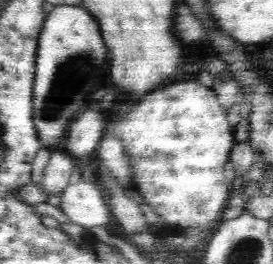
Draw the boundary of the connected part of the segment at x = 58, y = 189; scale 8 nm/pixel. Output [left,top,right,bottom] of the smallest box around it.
[40,151,78,196]

